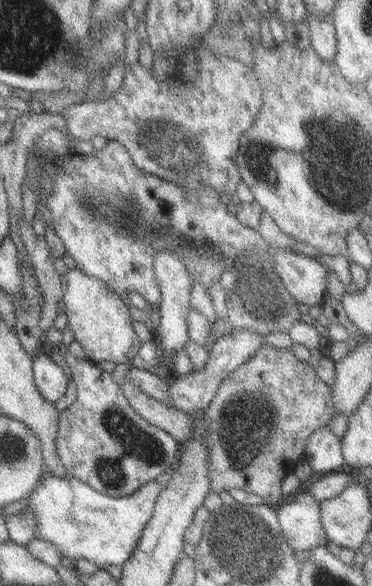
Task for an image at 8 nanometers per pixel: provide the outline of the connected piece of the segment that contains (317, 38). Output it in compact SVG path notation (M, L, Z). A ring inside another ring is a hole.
M309 17L310 45L322 61L333 61L335 58L336 38L331 17Z

